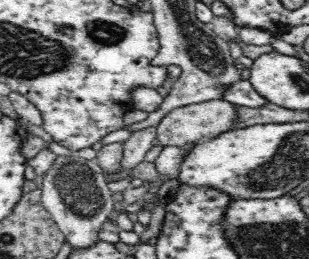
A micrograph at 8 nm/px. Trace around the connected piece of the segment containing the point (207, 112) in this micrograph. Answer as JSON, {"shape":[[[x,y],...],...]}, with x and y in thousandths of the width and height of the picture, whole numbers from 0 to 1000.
{"shape":[[[683,382],[663,394],[608,402],[550,425],[505,490],[505,541],[521,564],[589,568],[599,556],[634,560],[660,537],[696,533],[754,494],[764,459],[754,402],[722,382]]]}

